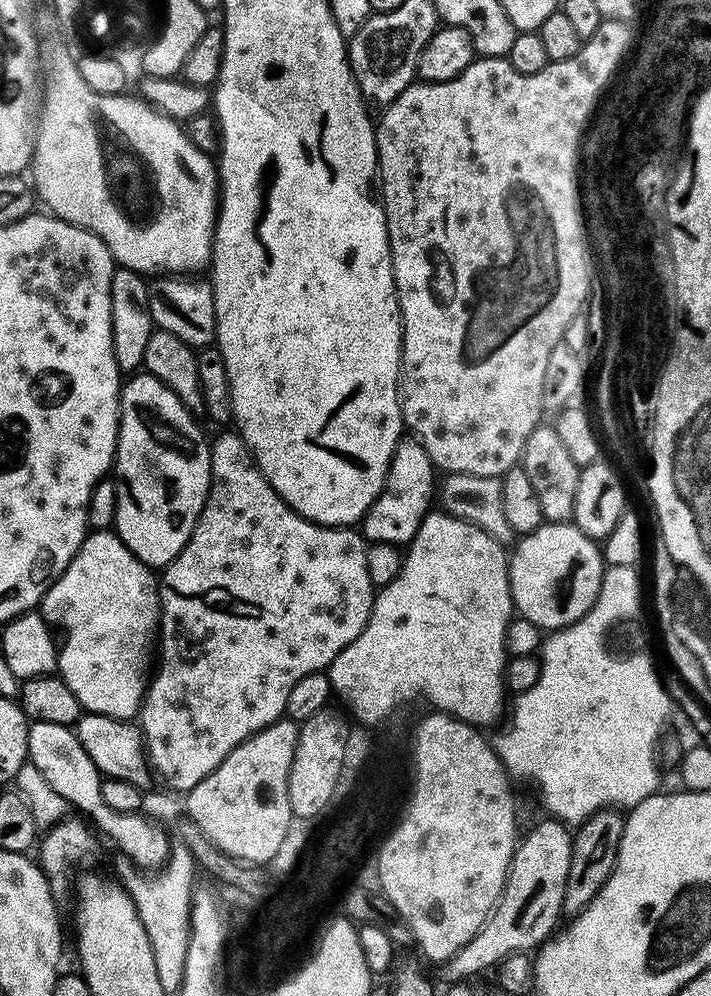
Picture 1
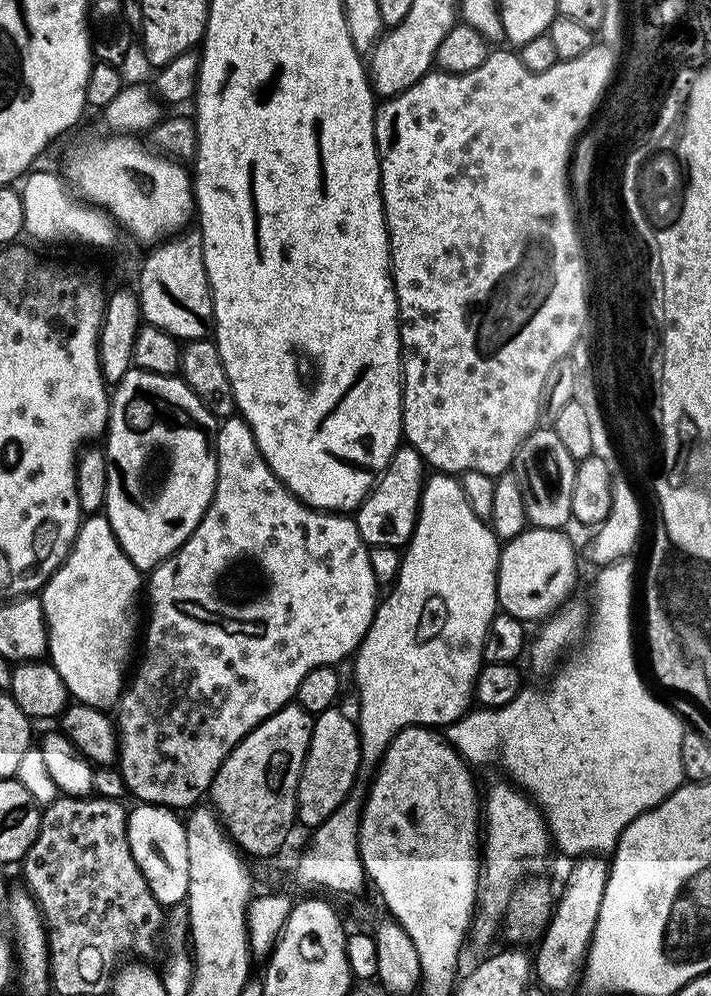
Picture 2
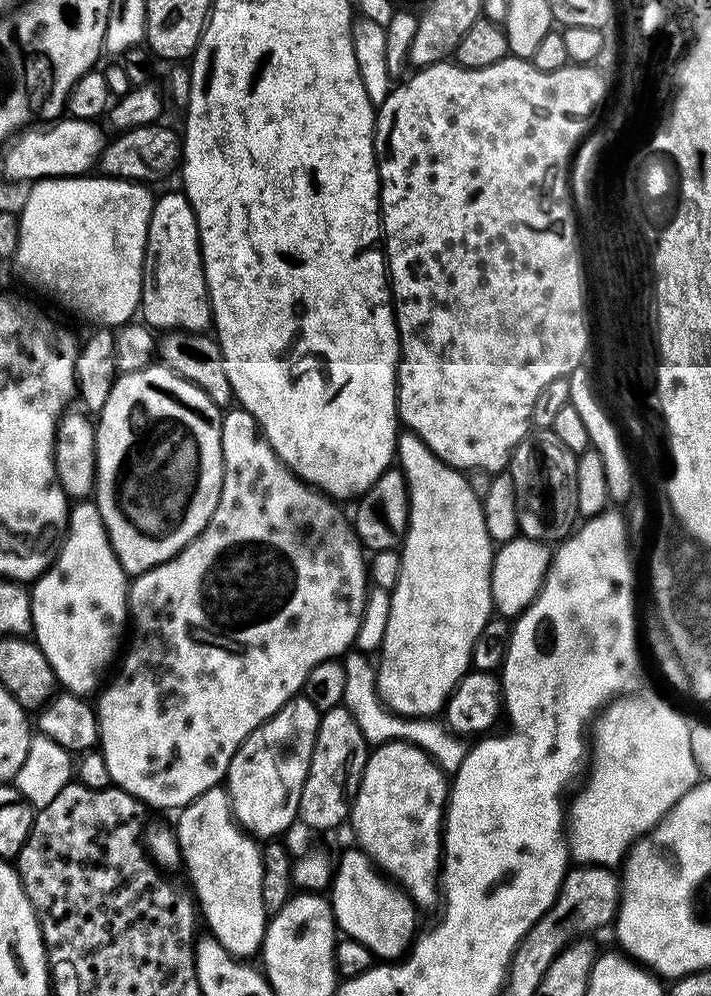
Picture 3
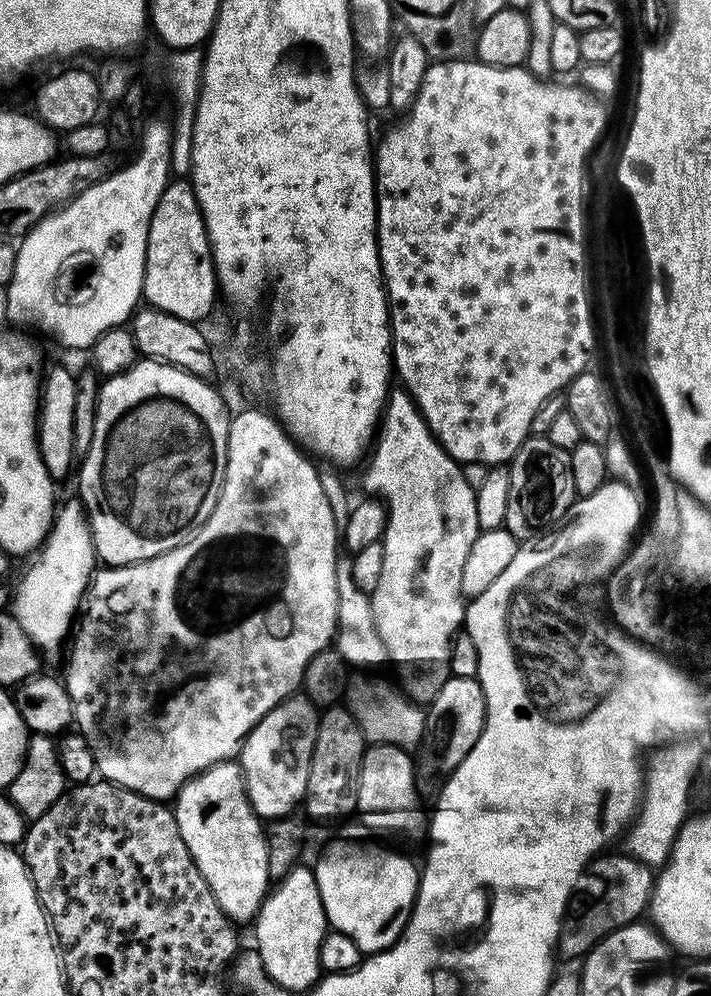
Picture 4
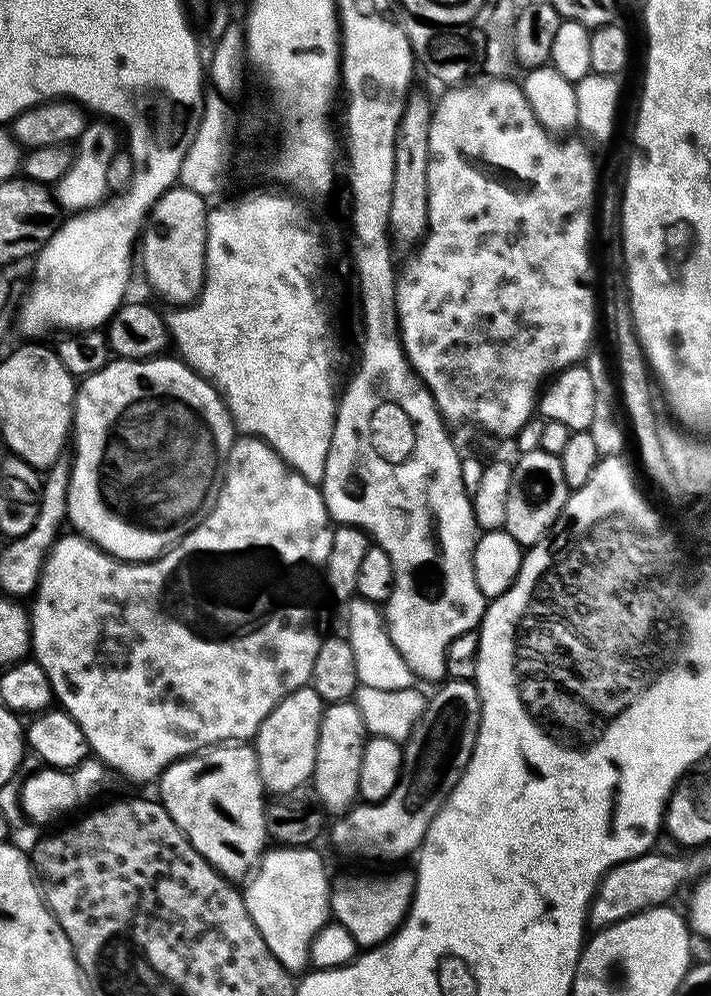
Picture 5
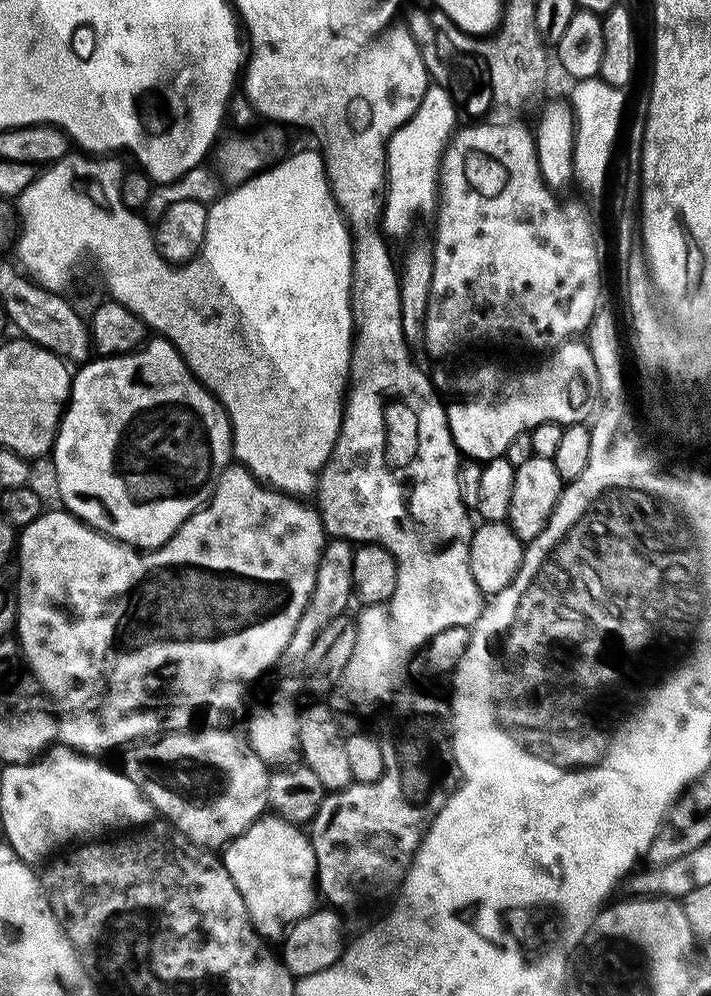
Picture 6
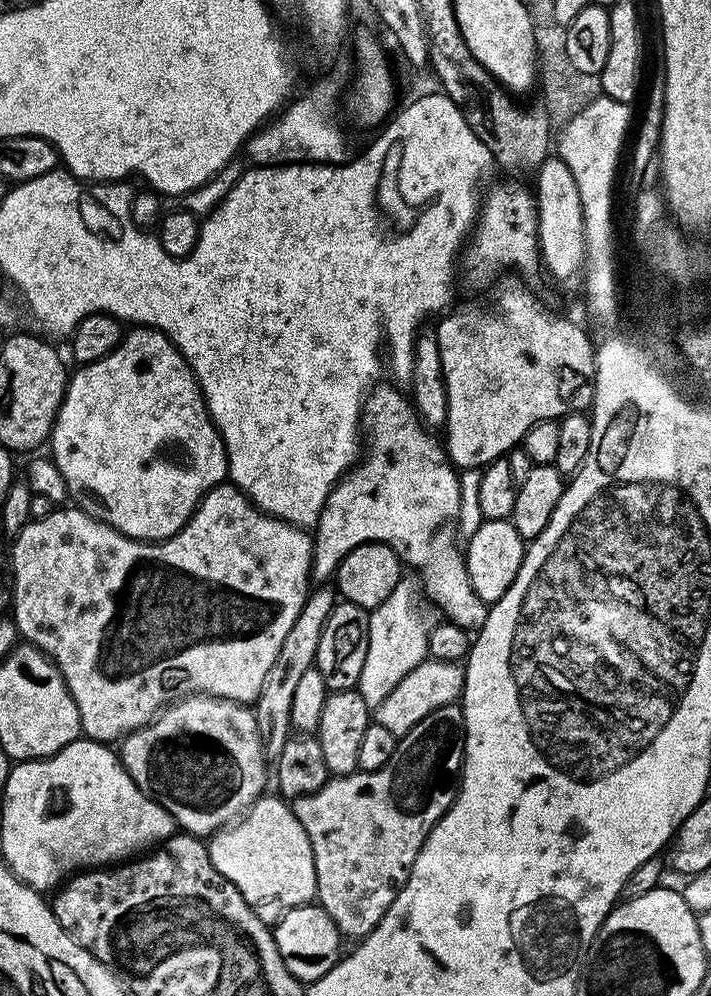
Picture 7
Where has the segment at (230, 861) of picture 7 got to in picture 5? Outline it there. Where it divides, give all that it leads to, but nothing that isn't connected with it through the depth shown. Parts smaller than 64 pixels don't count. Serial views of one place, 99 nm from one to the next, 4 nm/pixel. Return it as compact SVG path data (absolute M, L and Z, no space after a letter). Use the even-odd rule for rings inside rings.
M312 846L269 847L247 881L248 892L246 888L243 893L244 904L248 907L254 926L262 934L270 954L274 954L280 965L293 974L303 973L309 967L308 955L312 939L330 920L328 872L324 869L323 858L316 850Z

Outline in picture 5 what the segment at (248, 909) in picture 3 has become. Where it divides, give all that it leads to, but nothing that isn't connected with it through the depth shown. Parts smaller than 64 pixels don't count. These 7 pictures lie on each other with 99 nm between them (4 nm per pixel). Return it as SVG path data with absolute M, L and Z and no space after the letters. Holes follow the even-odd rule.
M225 742L219 746L209 746L193 756L183 756L159 776L159 784L158 799L170 818L174 818L194 850L198 850L198 854L202 854L202 858L206 858L206 862L213 864L223 876L240 882L259 865L260 857L266 851L268 831L264 821L266 789L258 770L255 747L244 742Z

